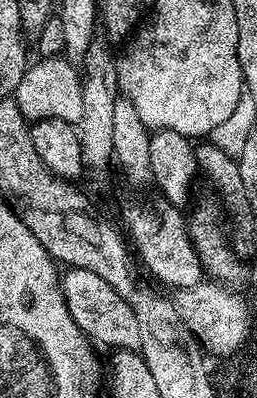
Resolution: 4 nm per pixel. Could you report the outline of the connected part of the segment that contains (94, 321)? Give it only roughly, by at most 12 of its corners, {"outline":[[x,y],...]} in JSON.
{"outline":[[60,275],[71,316],[94,343],[140,351],[139,320],[103,276]]}

